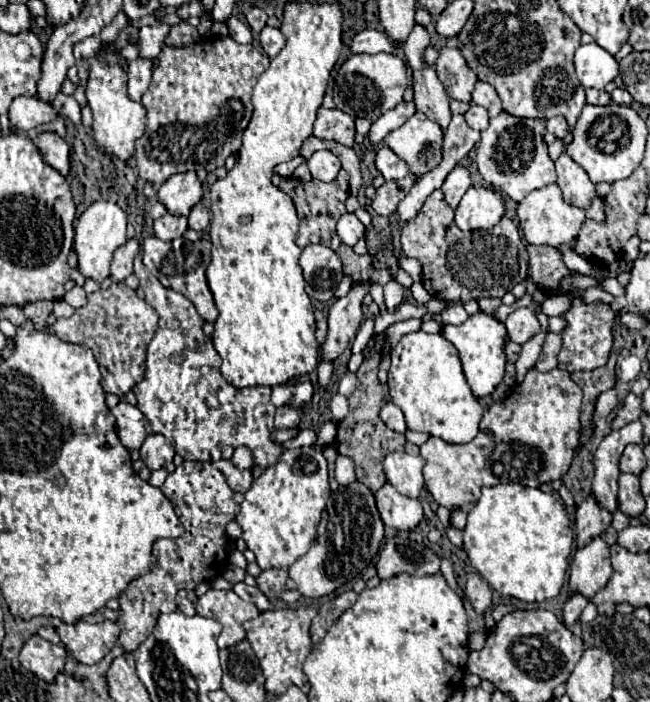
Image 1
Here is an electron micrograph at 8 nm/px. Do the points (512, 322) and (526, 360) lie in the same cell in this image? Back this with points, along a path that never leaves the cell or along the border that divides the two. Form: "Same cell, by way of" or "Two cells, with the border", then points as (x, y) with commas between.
Two cells, with the border (522, 346), (529, 339), (531, 339), (531, 337), (534, 337), (540, 331), (540, 323), (537, 319), (533, 307)

